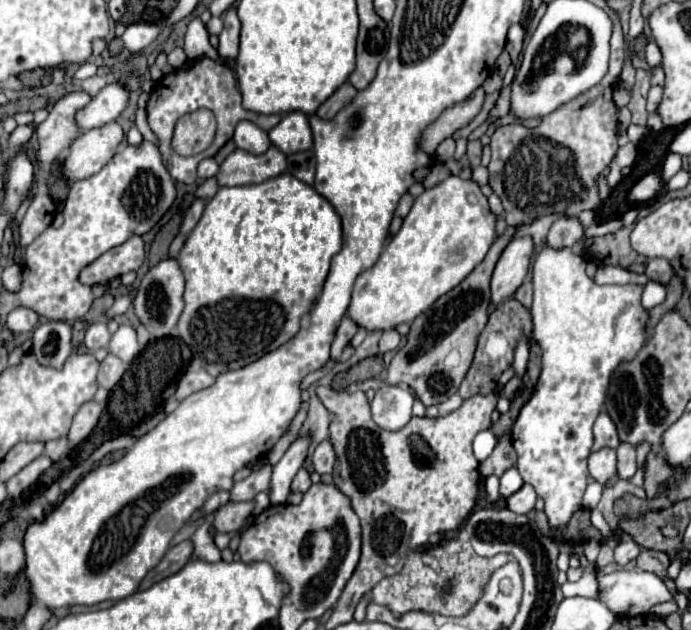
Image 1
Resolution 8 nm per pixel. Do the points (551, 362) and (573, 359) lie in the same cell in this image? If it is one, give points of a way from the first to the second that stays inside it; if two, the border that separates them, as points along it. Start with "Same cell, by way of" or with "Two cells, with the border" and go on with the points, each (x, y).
Same cell, by way of (562, 362)

